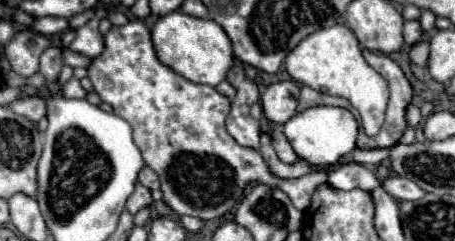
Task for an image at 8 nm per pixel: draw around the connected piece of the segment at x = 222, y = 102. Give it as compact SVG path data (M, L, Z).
M129 20L125 26L113 26L103 36L103 40L105 40L105 50L99 56L95 56L87 68L89 80L93 82L97 96L103 102L111 104L113 112L133 126L133 138L143 154L143 160L159 176L163 202L179 216L187 214L187 216L195 216L201 220L221 218L237 204L243 188L249 182L263 182L267 186L279 186L291 198L293 206L303 212L309 206L315 188L327 182L327 174L321 171L305 174L295 180L275 178L257 150L237 146L237 142L233 142L233 136L225 130L225 118L231 106L229 98L219 94L211 86L189 82L181 74L161 64L157 60L157 54L151 42L151 32L143 22Z

